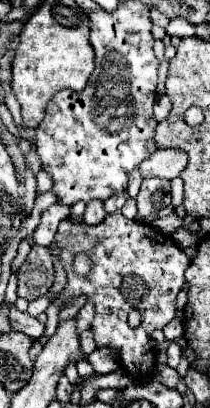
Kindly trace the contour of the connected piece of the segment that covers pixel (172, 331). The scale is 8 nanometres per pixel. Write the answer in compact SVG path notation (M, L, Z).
M174 317L166 327L164 327L164 335L168 341L178 341L184 337L184 327L182 327L182 319Z

